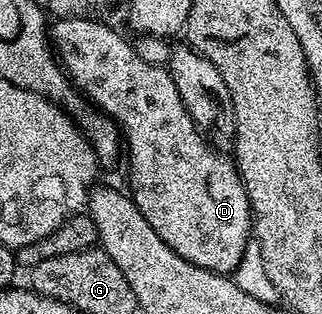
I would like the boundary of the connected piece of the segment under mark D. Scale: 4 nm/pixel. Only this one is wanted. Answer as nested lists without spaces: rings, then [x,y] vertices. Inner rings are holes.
[[[60,18],[48,26],[48,31],[54,54],[69,80],[116,123],[127,157],[129,153],[128,192],[139,211],[143,211],[143,219],[151,223],[155,235],[159,235],[159,239],[163,239],[175,255],[183,255],[187,263],[195,263],[195,267],[203,267],[212,273],[233,275],[253,232],[253,212],[241,174],[228,156],[225,158],[212,149],[214,146],[207,140],[206,134],[197,128],[183,107],[183,99],[179,99],[179,91],[175,91],[168,68],[143,63],[132,44],[128,40],[125,42],[113,27],[91,18]]]

